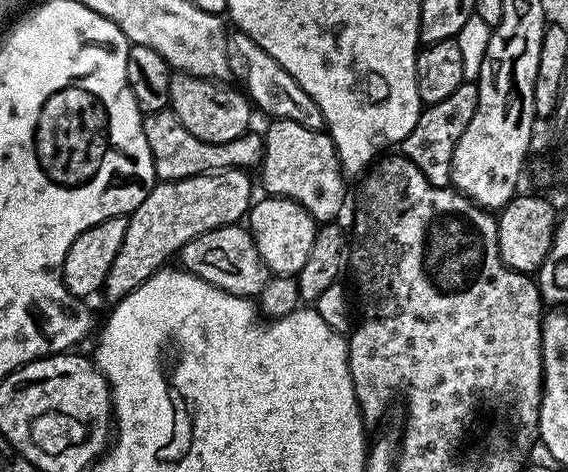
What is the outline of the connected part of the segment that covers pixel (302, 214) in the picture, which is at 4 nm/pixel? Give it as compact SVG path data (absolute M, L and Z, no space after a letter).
M263 196L255 200L250 206L248 214L248 228L254 242L256 251L260 251L260 259L269 267L274 275L296 275L304 267L308 259L308 251L312 247L312 239L316 232L316 222L300 203L287 197Z

